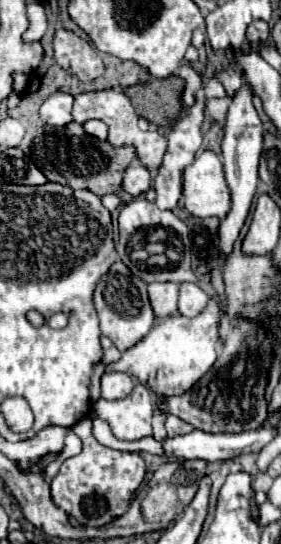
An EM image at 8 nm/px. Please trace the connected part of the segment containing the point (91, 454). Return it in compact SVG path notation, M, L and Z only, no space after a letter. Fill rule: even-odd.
M91 419L79 421L73 431L83 441L83 451L75 457L69 457L59 473L51 479L51 499L63 509L69 517L75 517L81 525L87 527L105 527L113 519L127 513L133 493L145 479L145 461L137 453L115 451L99 445L91 435Z

